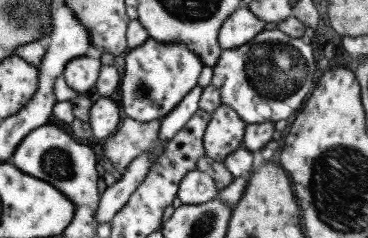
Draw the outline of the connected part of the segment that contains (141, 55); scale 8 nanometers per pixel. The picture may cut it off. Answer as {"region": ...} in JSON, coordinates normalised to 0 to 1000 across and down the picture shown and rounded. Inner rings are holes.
{"region":[[[402,164],[391,189],[340,231],[340,286],[321,374],[326,437],[345,496],[391,517],[440,504],[481,458],[503,408],[535,366],[554,290],[549,244],[497,185],[446,185]]]}

